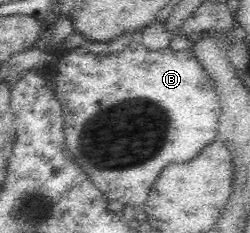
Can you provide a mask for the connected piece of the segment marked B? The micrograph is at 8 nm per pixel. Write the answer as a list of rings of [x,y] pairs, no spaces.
[[[135,41],[121,53],[101,59],[99,56],[91,54],[85,49],[85,45],[82,45],[81,47],[74,47],[71,51],[61,53],[58,63],[53,68],[56,78],[56,96],[62,105],[64,138],[67,149],[69,149],[76,162],[84,169],[84,172],[90,175],[96,188],[104,193],[108,201],[121,202],[125,206],[131,206],[132,208],[141,206],[142,203],[147,201],[155,179],[159,177],[159,173],[169,163],[187,163],[193,157],[197,157],[205,145],[215,142],[220,112],[219,94],[215,91],[213,78],[207,73],[207,70],[203,69],[191,48],[184,51],[174,51],[167,46],[165,49],[155,51],[145,48],[142,43]]]

